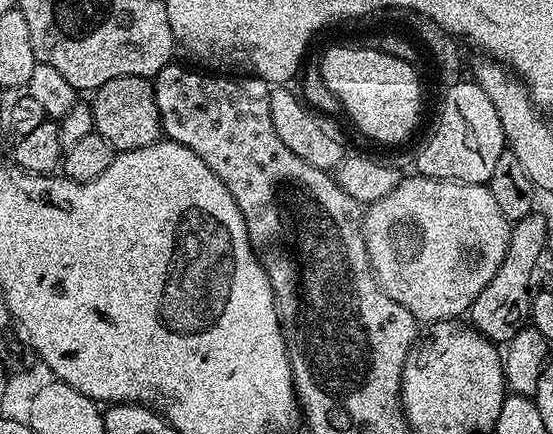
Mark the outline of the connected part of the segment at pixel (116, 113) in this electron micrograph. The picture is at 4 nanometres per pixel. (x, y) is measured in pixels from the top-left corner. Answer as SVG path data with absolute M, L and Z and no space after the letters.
M119 77L110 79L110 83L102 83L102 87L91 94L90 104L94 115L94 131L102 135L112 144L112 148L117 151L125 149L137 149L153 145L161 140L162 130L160 127L160 112L156 106L156 87L147 77Z

